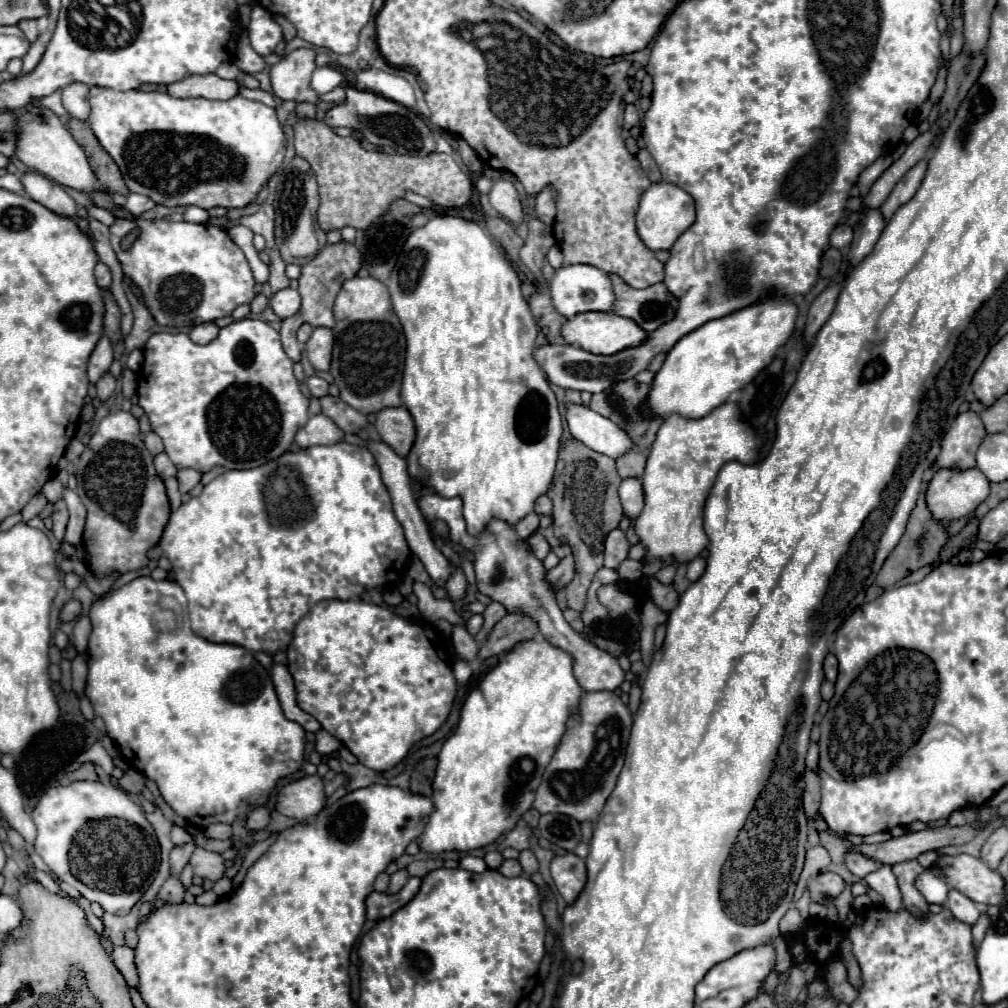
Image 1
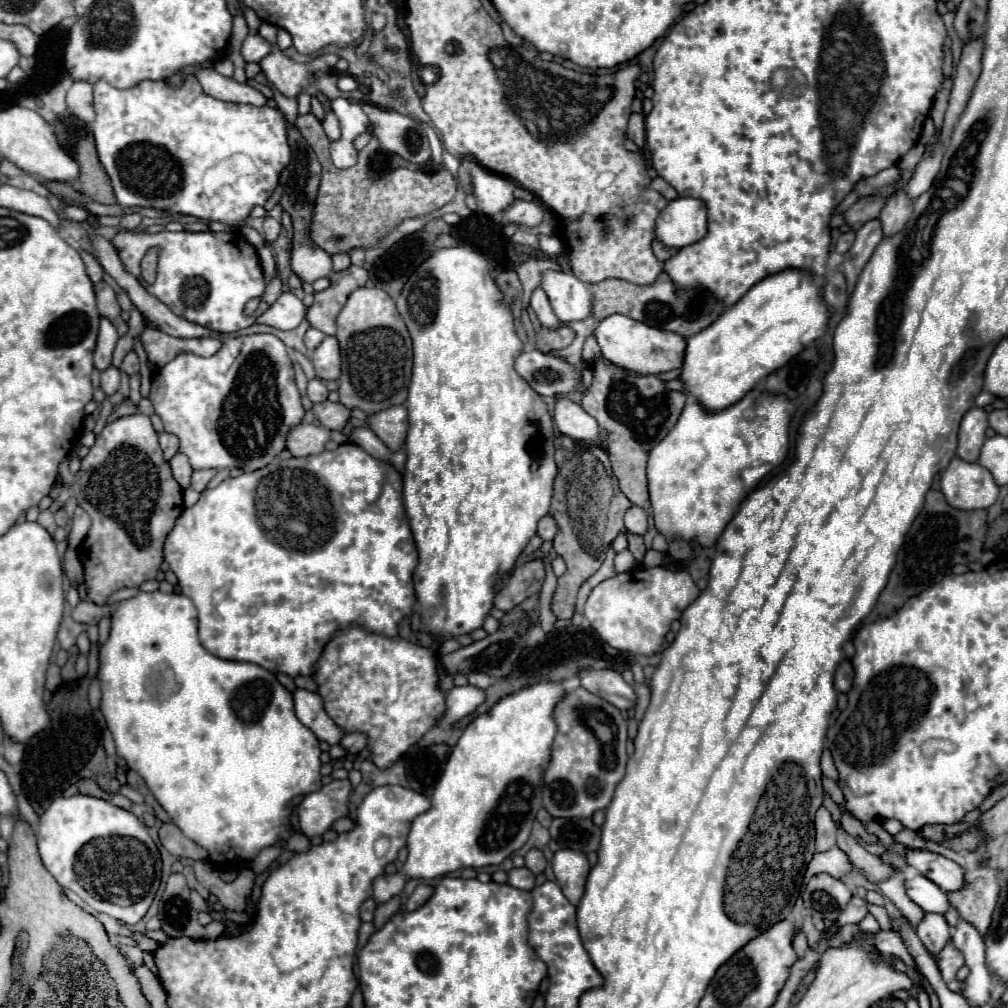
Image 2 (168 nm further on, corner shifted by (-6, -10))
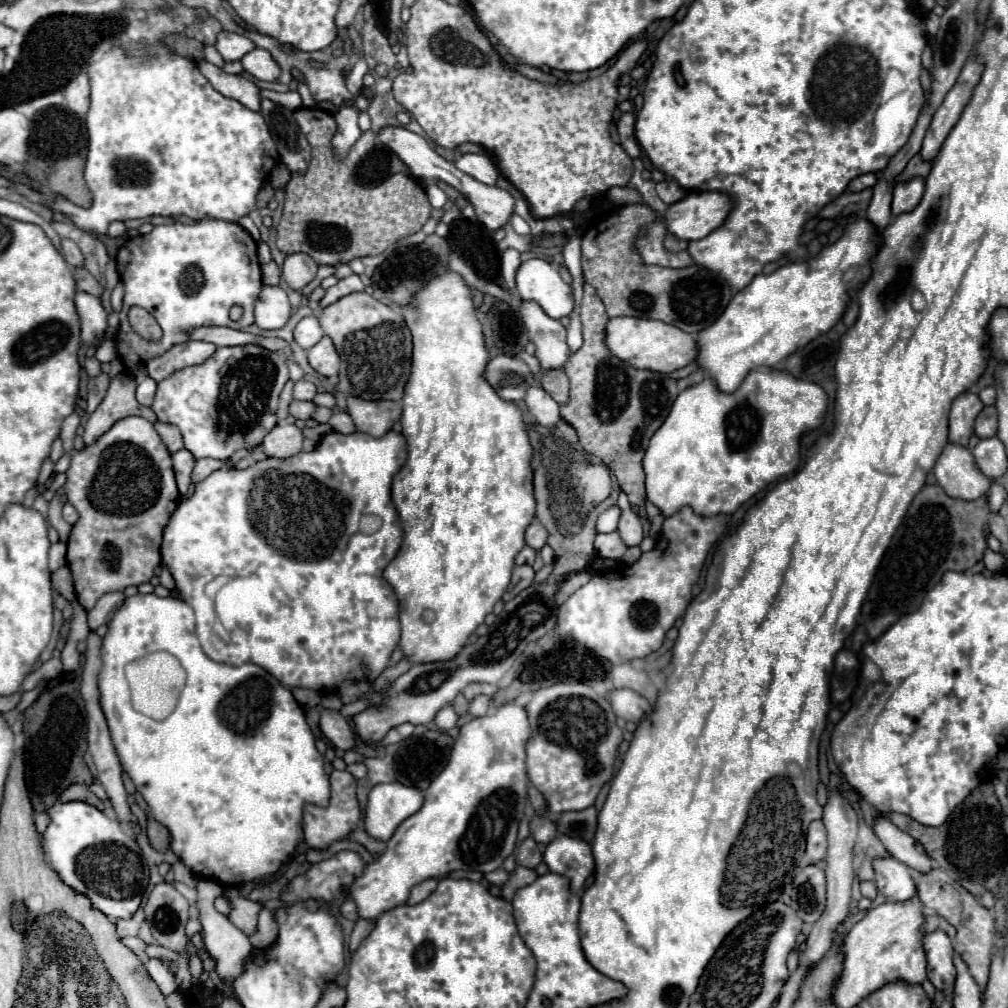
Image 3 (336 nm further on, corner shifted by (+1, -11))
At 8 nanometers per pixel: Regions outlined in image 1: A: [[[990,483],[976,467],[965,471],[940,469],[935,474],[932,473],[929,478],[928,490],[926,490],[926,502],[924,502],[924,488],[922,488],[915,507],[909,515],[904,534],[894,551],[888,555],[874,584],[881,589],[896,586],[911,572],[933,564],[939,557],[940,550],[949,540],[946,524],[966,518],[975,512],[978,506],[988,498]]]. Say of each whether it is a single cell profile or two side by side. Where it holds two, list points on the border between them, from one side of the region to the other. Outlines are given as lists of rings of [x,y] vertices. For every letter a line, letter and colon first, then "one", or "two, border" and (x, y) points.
A: two, border (926, 502), (930, 513), (937, 520), (941, 520), (945, 524)

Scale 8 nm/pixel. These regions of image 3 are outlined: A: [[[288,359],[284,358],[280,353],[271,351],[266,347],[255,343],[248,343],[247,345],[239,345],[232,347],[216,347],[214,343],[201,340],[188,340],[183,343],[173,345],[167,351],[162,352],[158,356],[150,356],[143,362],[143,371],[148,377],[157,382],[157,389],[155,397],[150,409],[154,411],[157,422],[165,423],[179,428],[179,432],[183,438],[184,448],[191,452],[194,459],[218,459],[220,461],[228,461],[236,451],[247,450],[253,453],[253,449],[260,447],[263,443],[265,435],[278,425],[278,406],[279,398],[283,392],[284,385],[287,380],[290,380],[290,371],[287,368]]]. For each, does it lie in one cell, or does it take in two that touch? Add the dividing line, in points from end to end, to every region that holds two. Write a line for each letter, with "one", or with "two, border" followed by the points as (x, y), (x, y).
A: two, border (218, 348), (204, 361), (179, 368), (157, 382)

